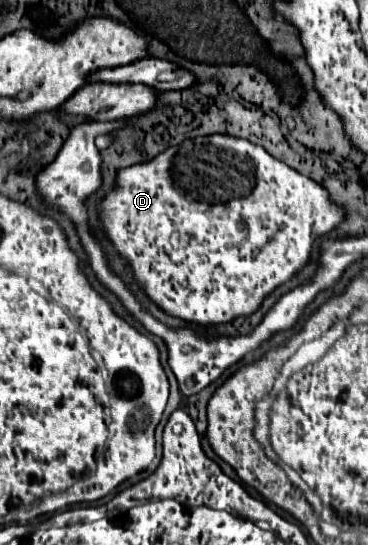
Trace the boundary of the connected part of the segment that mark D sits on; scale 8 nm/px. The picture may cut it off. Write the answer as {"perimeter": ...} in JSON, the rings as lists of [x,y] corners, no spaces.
{"perimeter":[[[210,135],[210,137],[198,137],[194,141],[186,139],[182,145],[168,147],[164,153],[160,153],[156,159],[152,159],[148,163],[140,163],[140,165],[122,169],[118,173],[118,187],[102,201],[100,213],[102,213],[102,223],[106,225],[114,247],[118,249],[120,255],[124,255],[128,259],[130,269],[134,271],[136,279],[140,281],[144,293],[158,307],[162,307],[166,313],[170,313],[174,317],[182,317],[186,321],[194,321],[194,323],[202,323],[202,325],[226,323],[226,321],[232,321],[234,317],[254,313],[260,307],[262,299],[270,291],[274,291],[278,285],[286,283],[296,271],[300,271],[310,259],[314,239],[320,235],[326,235],[328,231],[334,229],[334,225],[342,223],[346,211],[340,205],[330,203],[328,191],[322,185],[318,185],[316,181],[290,169],[282,161],[268,155],[262,147],[258,147],[246,139],[234,139],[228,135]]]}

